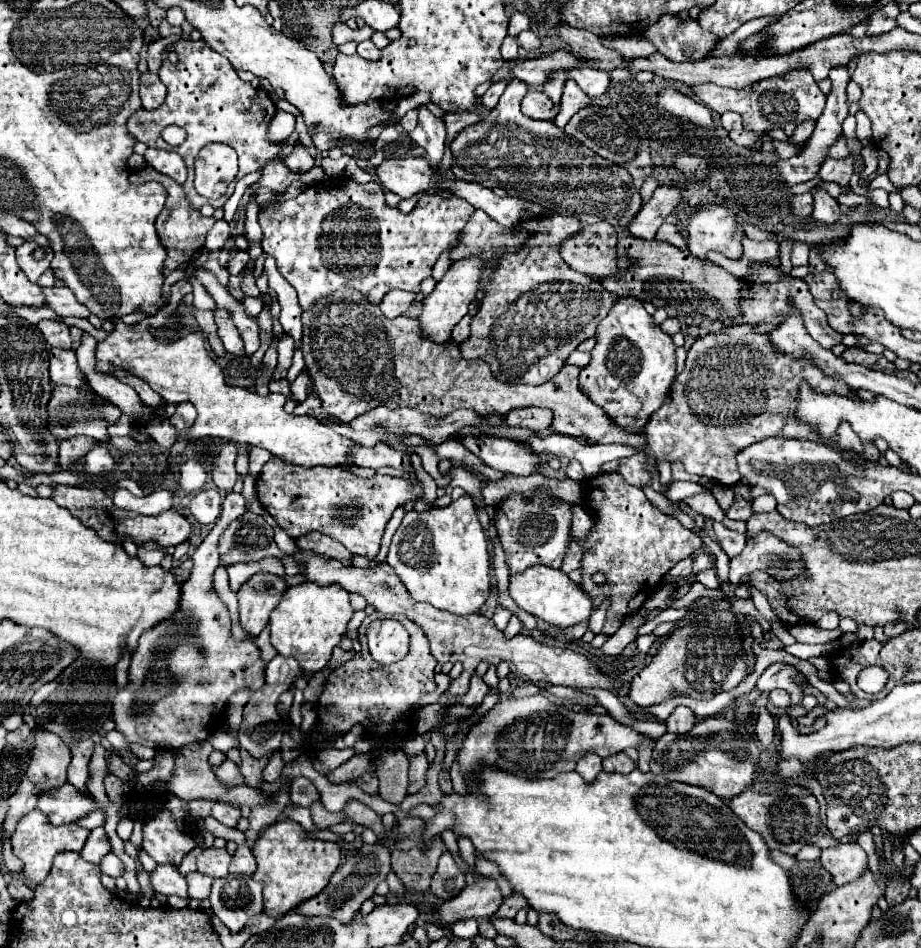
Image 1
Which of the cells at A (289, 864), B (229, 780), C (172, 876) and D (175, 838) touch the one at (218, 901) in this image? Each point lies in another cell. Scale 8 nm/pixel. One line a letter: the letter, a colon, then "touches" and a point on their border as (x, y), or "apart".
A: touches (261, 891)
B: apart
C: apart
D: apart

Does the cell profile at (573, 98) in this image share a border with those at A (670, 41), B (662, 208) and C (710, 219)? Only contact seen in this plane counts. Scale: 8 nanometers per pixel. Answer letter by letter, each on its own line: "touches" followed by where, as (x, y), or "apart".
A: apart
B: apart
C: apart

